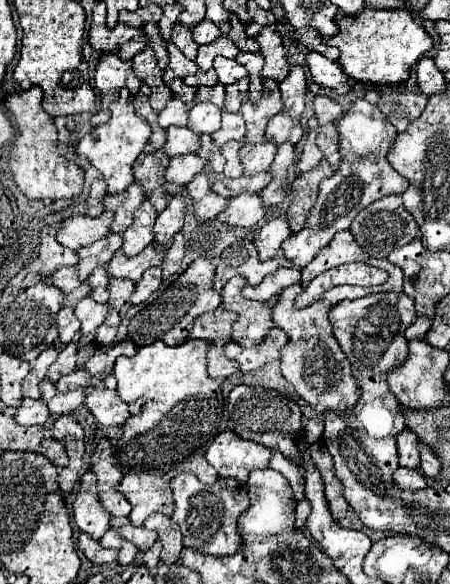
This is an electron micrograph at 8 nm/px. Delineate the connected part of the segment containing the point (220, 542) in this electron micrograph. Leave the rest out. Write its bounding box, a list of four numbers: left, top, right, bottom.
[171,473,249,555]

